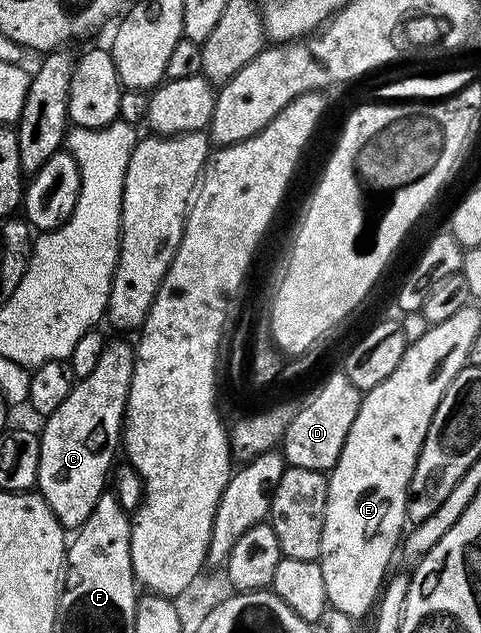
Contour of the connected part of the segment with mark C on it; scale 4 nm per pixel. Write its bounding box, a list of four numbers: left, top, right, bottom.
[37,338,135,530]

